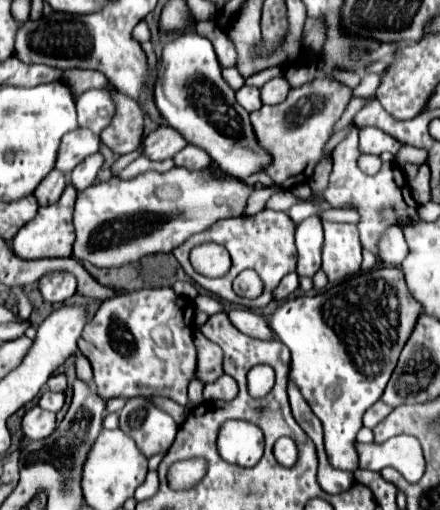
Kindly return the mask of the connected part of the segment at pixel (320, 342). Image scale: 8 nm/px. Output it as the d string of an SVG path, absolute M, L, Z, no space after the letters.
M380 267L370 273L348 277L318 295L302 295L282 301L270 315L270 329L292 353L290 377L298 385L302 397L324 425L324 443L328 461L342 471L358 469L356 433L362 429L362 415L384 393L384 387L396 367L398 355L416 325L422 305L414 301L406 283L398 279L398 267Z

